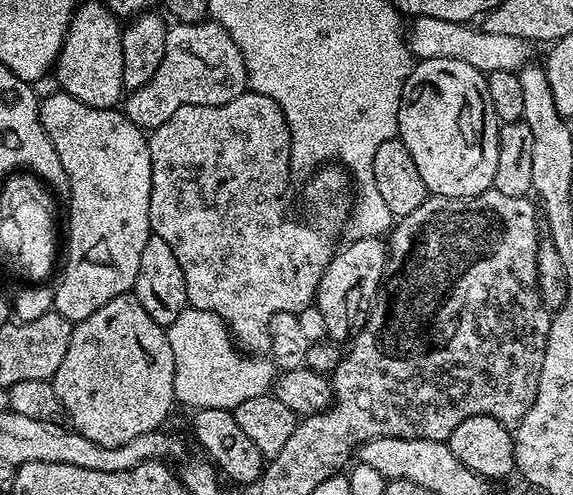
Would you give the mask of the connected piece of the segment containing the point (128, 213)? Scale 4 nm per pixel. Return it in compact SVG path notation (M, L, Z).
M61 90L55 93L55 97L47 97L40 100L39 117L55 153L59 153L59 161L63 161L63 169L67 169L69 178L69 188L71 189L71 221L69 222L69 238L67 240L67 250L63 260L63 270L57 280L57 286L53 293L53 310L63 317L67 317L70 323L76 325L82 323L95 309L107 305L115 297L132 292L135 285L135 277L139 273L139 256L143 254L143 245L147 245L150 237L149 230L149 210L151 209L151 149L146 132L135 126L129 118L120 110L111 107L88 107L83 105L75 97L71 97L67 92Z

